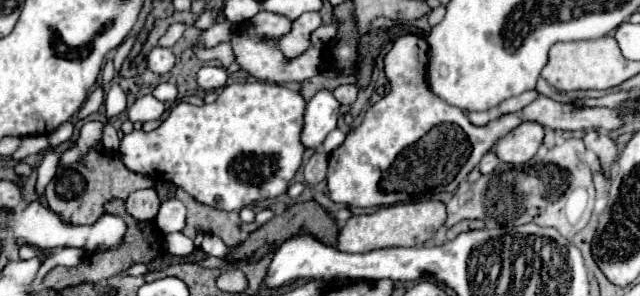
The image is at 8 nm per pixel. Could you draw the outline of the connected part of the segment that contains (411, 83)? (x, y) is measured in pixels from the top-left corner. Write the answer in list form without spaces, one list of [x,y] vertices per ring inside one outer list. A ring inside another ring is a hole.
[[[420,35],[398,37],[390,51],[384,55],[384,73],[390,83],[390,91],[372,107],[368,107],[364,121],[354,127],[346,141],[328,155],[328,197],[334,203],[344,203],[348,207],[388,207],[396,203],[422,201],[434,193],[434,189],[454,193],[458,183],[480,163],[482,155],[506,133],[516,129],[520,123],[532,121],[542,127],[560,131],[578,129],[618,129],[624,117],[618,109],[602,107],[574,107],[564,105],[544,95],[538,95],[528,107],[518,113],[502,115],[490,121],[490,125],[476,127],[468,121],[466,113],[448,105],[444,99],[436,97],[424,83],[424,69],[428,65],[428,43]],[[436,125],[456,125],[462,137],[444,137],[444,147],[438,143],[434,149],[406,149],[408,145],[420,141]]]

